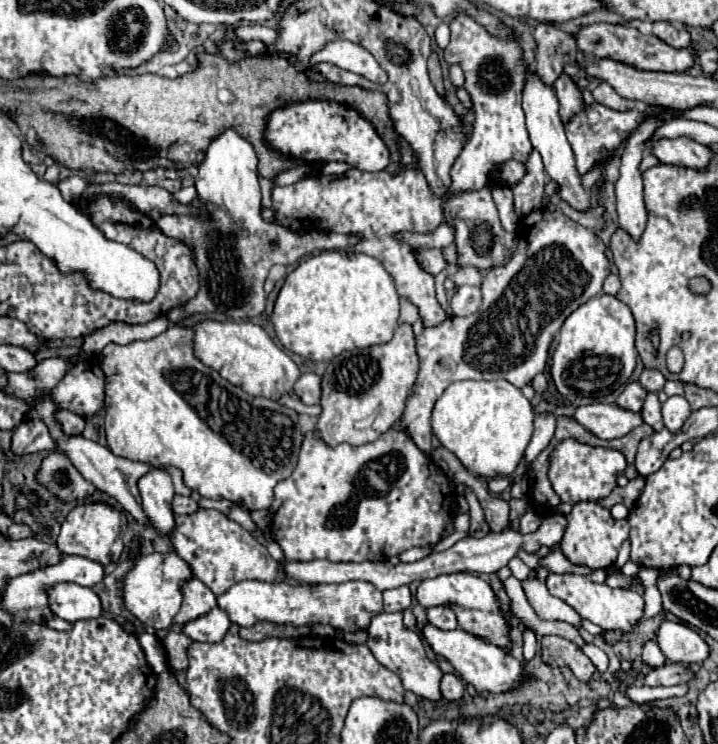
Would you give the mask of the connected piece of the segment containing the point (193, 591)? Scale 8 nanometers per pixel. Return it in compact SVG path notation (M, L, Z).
M198 578L188 580L182 586L182 594L184 594L184 602L182 602L178 614L174 616L174 624L184 626L184 624L208 614L216 606L216 596Z

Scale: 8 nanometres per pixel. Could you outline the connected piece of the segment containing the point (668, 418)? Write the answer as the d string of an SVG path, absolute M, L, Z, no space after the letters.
M672 396L662 404L664 426L670 432L678 432L690 414L692 414L692 408L690 408L690 404L686 404L684 396Z

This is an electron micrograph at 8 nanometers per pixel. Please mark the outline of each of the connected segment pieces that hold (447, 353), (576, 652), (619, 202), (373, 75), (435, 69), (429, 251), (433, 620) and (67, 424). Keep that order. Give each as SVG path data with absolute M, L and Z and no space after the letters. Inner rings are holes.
M546 208L530 212L526 220L520 222L518 228L518 248L512 254L512 258L504 266L494 266L486 274L482 282L482 306L478 312L458 318L448 316L438 326L428 326L424 332L416 338L418 354L420 354L420 374L414 384L414 394L410 396L402 424L398 426L404 430L414 444L424 454L430 454L432 450L432 428L430 428L430 416L436 400L442 396L442 392L456 380L476 378L476 380L508 380L510 384L522 388L532 382L532 378L544 370L548 362L548 350L554 334L574 312L574 308L582 306L586 300L598 296L602 292L602 282L610 274L610 262L606 258L606 244L588 228L582 228L580 224L574 224L568 216L562 216L558 212L550 212Z
M544 636L542 638L542 654L544 654L544 660L552 660L552 648L556 648L556 656L558 658L562 656L564 664L572 668L572 672L574 672L574 675L579 680L588 682L590 676L596 672L594 664L582 652L582 648L576 646L576 644L572 644L570 640L560 638L560 636Z
M644 120L640 128L634 130L630 140L626 140L620 178L616 182L616 208L618 208L618 224L624 232L628 232L634 240L638 240L646 228L646 206L644 206L644 188L642 174L638 172L638 160L642 160L644 148L642 140L664 124L662 120Z
M336 40L334 44L328 44L324 50L310 56L310 64L320 64L320 62L334 64L342 70L358 72L368 80L378 80L378 64L374 56L370 56L364 48L358 48L358 44L354 42Z
M432 52L430 58L428 58L428 74L430 74L430 80L434 84L434 88L438 90L438 94L444 96L444 86L442 86L442 70L440 70L440 62L438 62L438 54Z
M426 248L426 250L414 250L418 264L430 272L430 274L440 274L444 268L448 268L448 260L444 258L444 250L440 248Z
M436 606L436 608L428 608L426 610L426 618L432 626L440 628L440 630L456 630L458 628L458 622L456 622L456 616L450 608L446 606Z
M58 410L58 420L62 420L62 428L66 428L66 432L78 432L78 434L84 432L86 420L70 410Z

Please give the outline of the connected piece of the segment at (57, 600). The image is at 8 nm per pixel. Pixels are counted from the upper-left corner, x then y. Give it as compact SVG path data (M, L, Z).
M56 584L50 590L50 608L58 618L68 622L98 618L102 614L98 594L78 584Z

